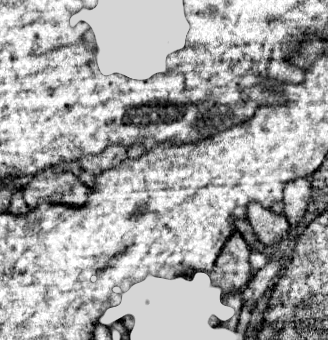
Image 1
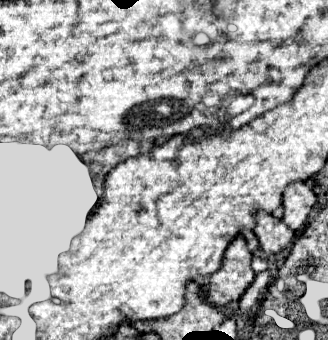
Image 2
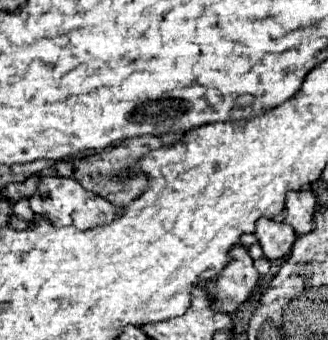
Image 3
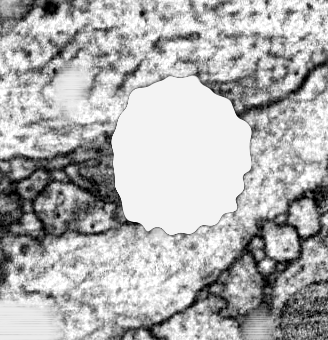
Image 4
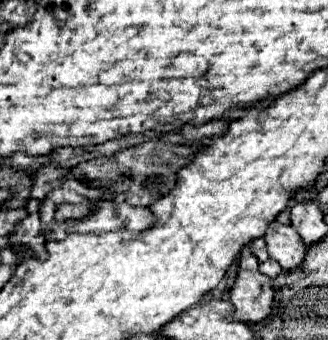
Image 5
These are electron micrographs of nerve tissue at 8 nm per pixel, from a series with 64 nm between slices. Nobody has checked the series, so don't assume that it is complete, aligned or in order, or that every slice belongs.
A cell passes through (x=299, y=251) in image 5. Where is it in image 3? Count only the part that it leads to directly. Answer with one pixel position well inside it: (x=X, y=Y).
(x=277, y=240)

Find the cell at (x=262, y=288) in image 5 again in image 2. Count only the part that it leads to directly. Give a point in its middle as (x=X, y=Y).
(x=236, y=275)

